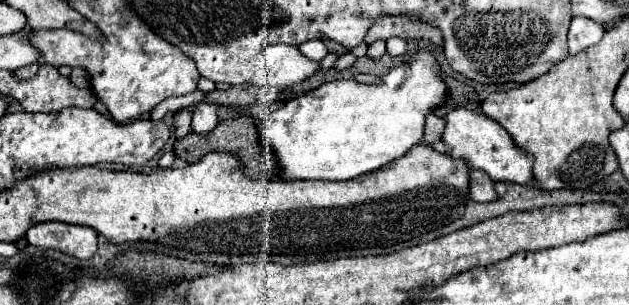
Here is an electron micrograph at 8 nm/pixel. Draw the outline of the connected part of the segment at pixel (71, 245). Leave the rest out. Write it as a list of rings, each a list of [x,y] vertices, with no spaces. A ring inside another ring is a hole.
[[[45,221],[29,227],[27,241],[43,249],[57,249],[77,259],[89,259],[97,251],[95,229],[83,225],[69,225],[61,221]]]

